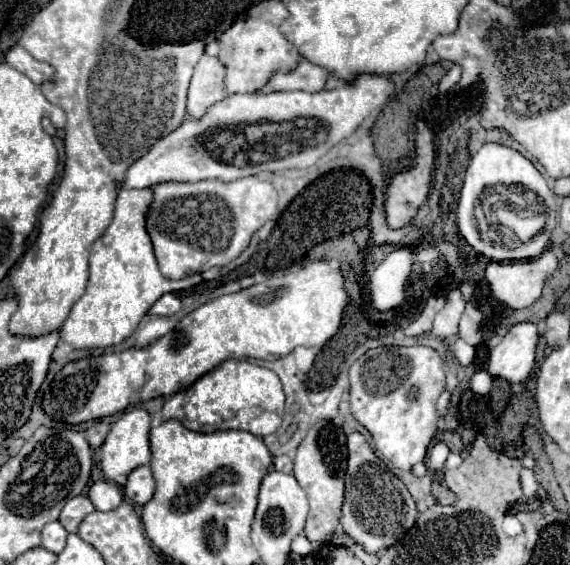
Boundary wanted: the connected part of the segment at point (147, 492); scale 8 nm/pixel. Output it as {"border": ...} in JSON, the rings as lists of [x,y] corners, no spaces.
{"border":[[[142,465],[128,475],[124,493],[132,503],[136,503],[136,505],[148,503],[154,497],[154,491],[156,491],[156,481],[152,477],[150,465]]]}

